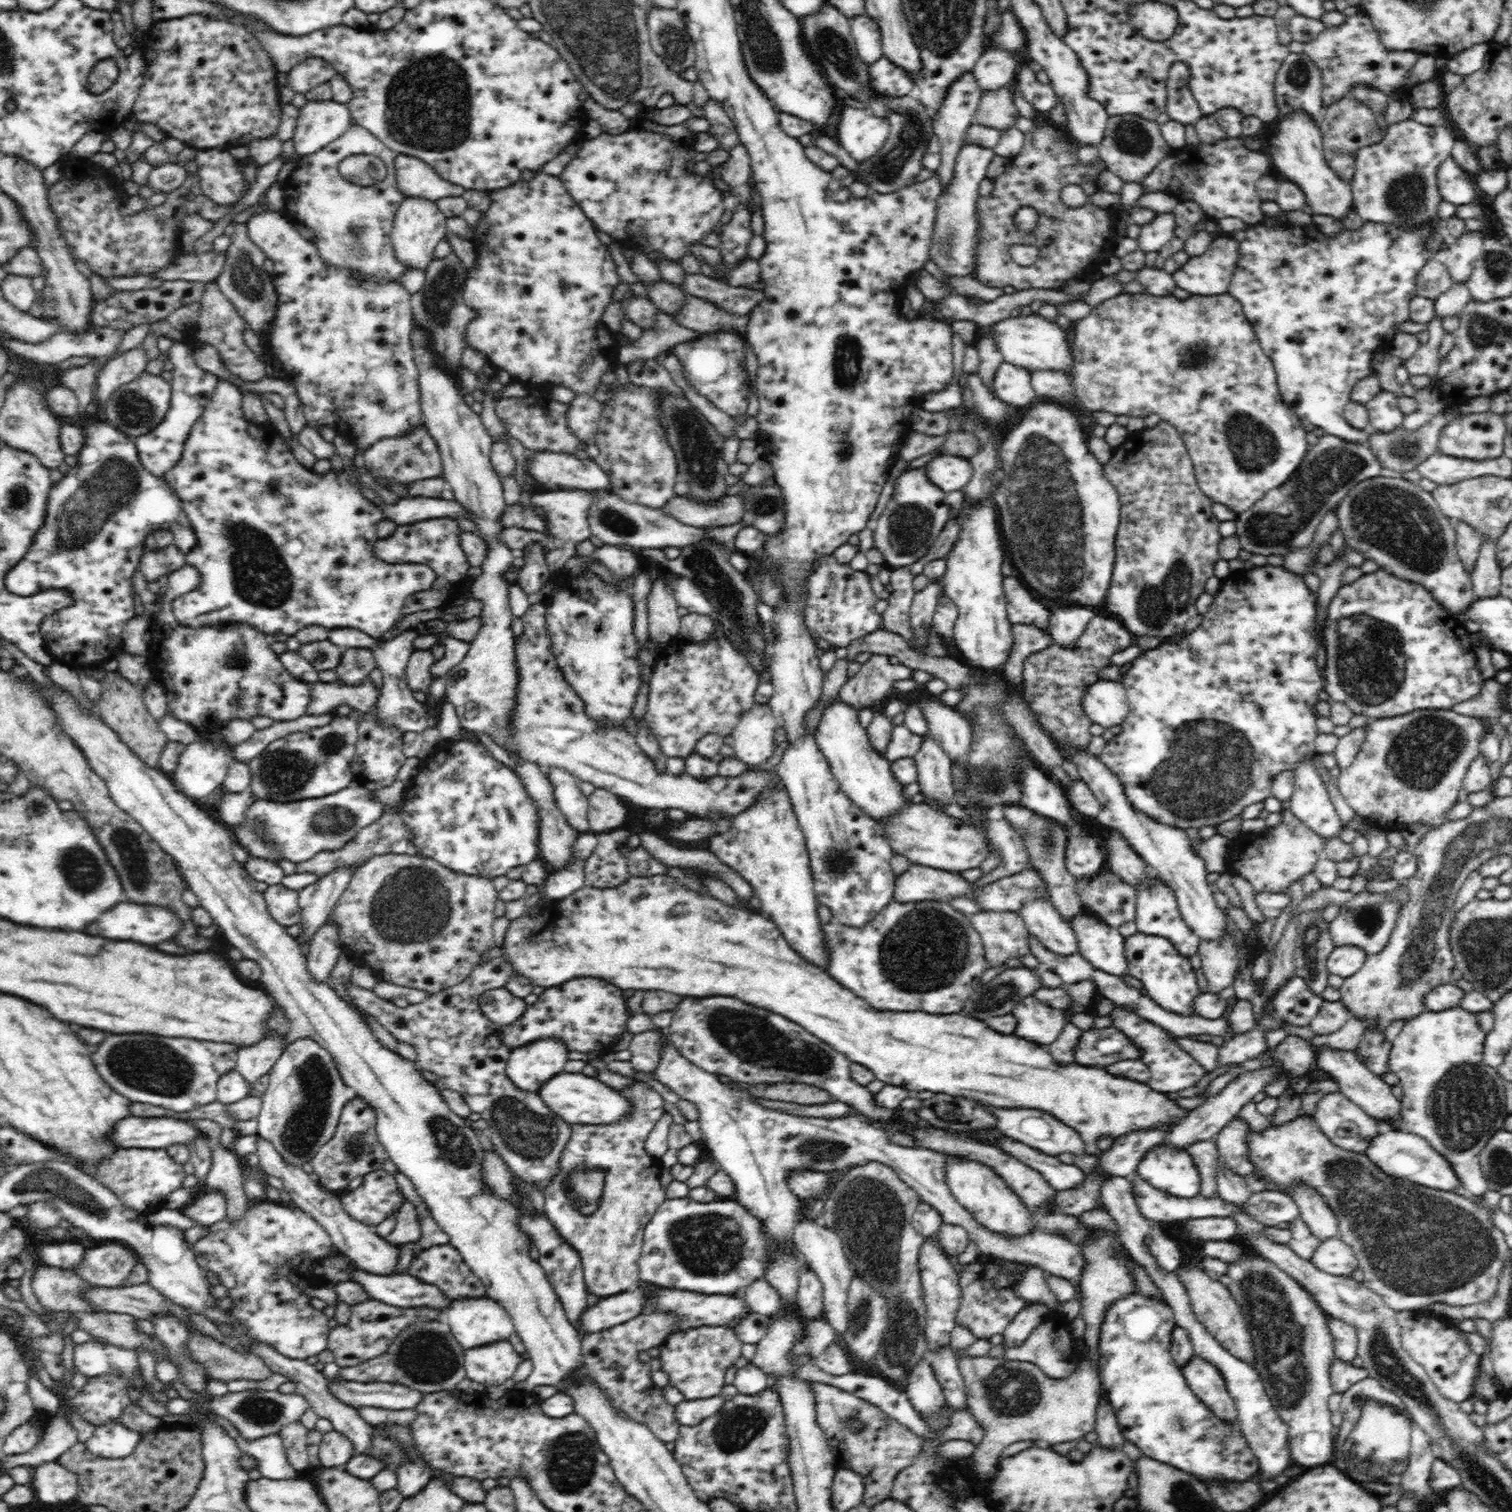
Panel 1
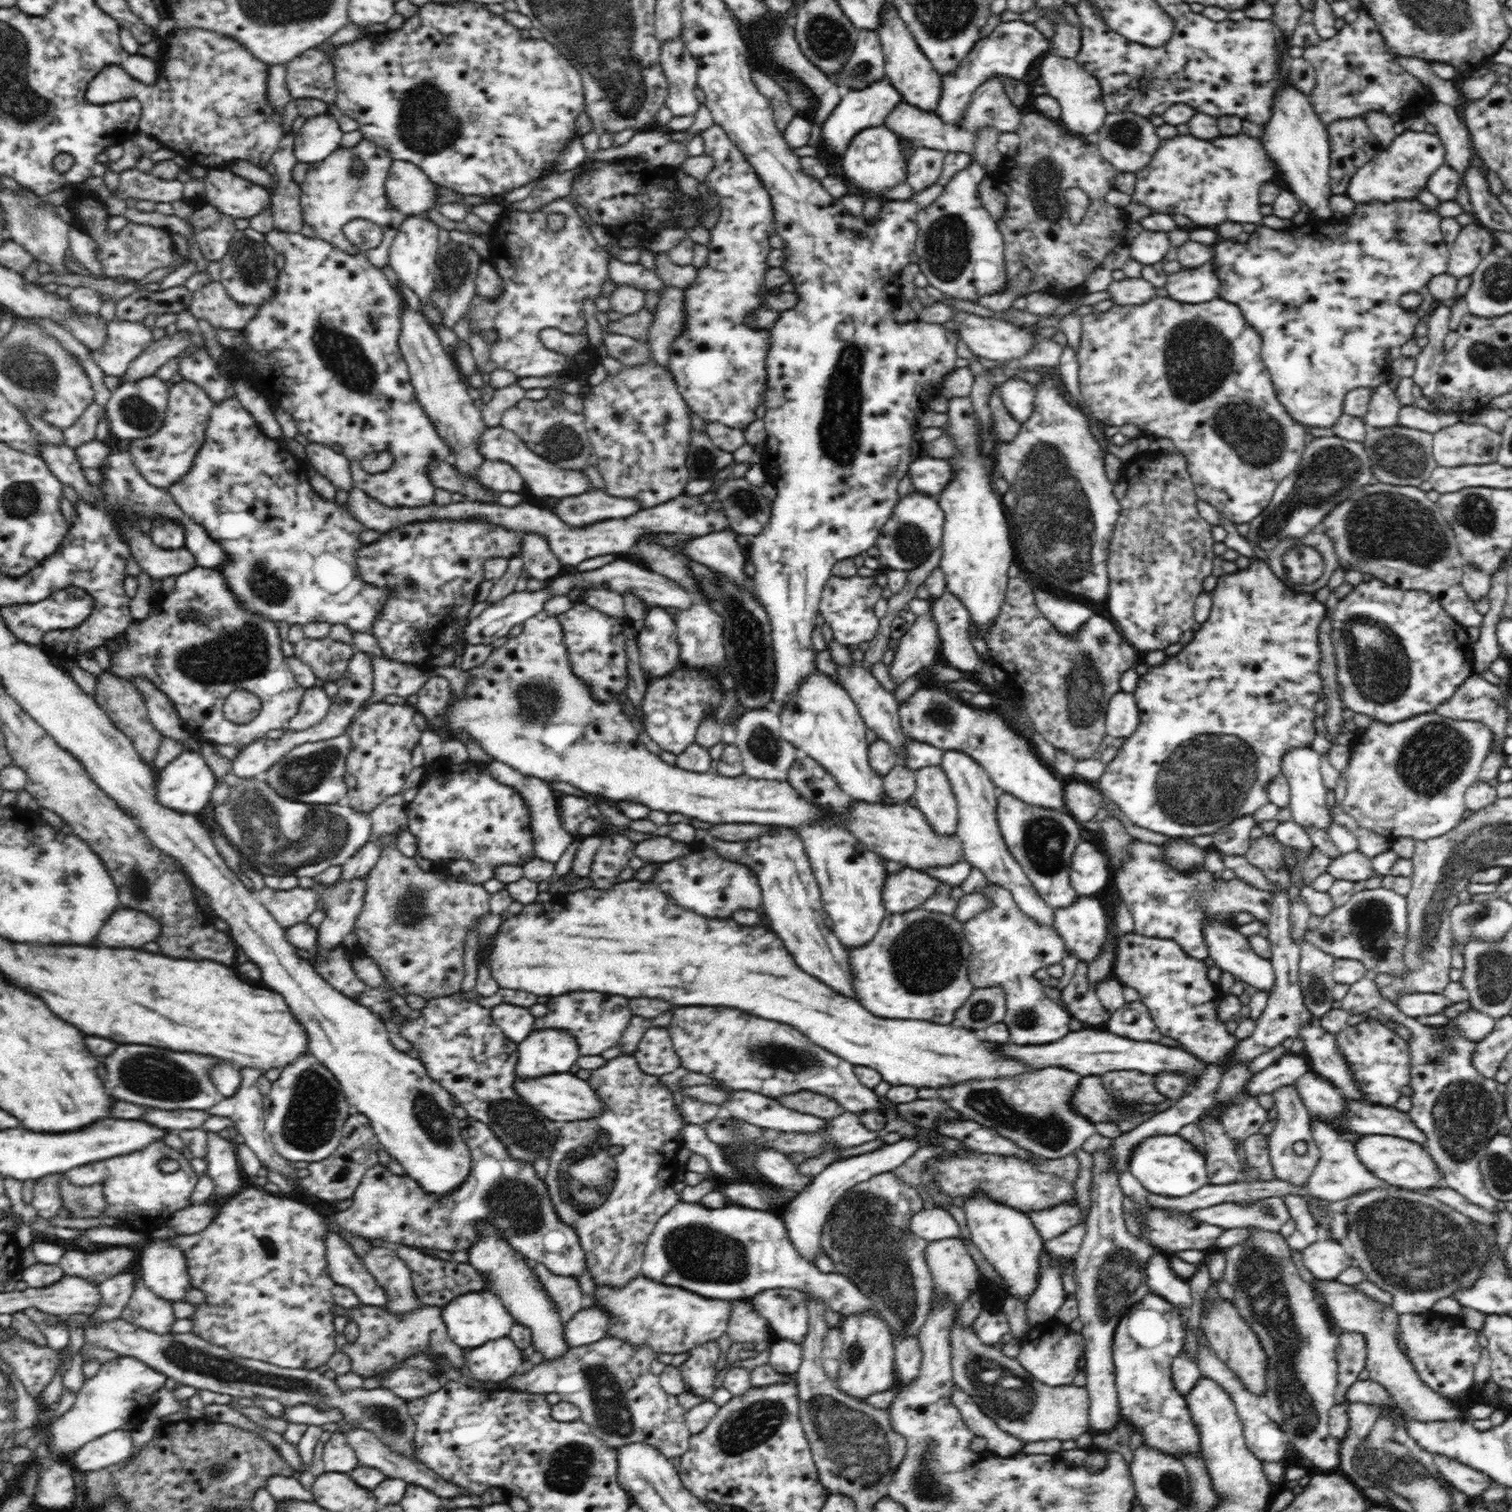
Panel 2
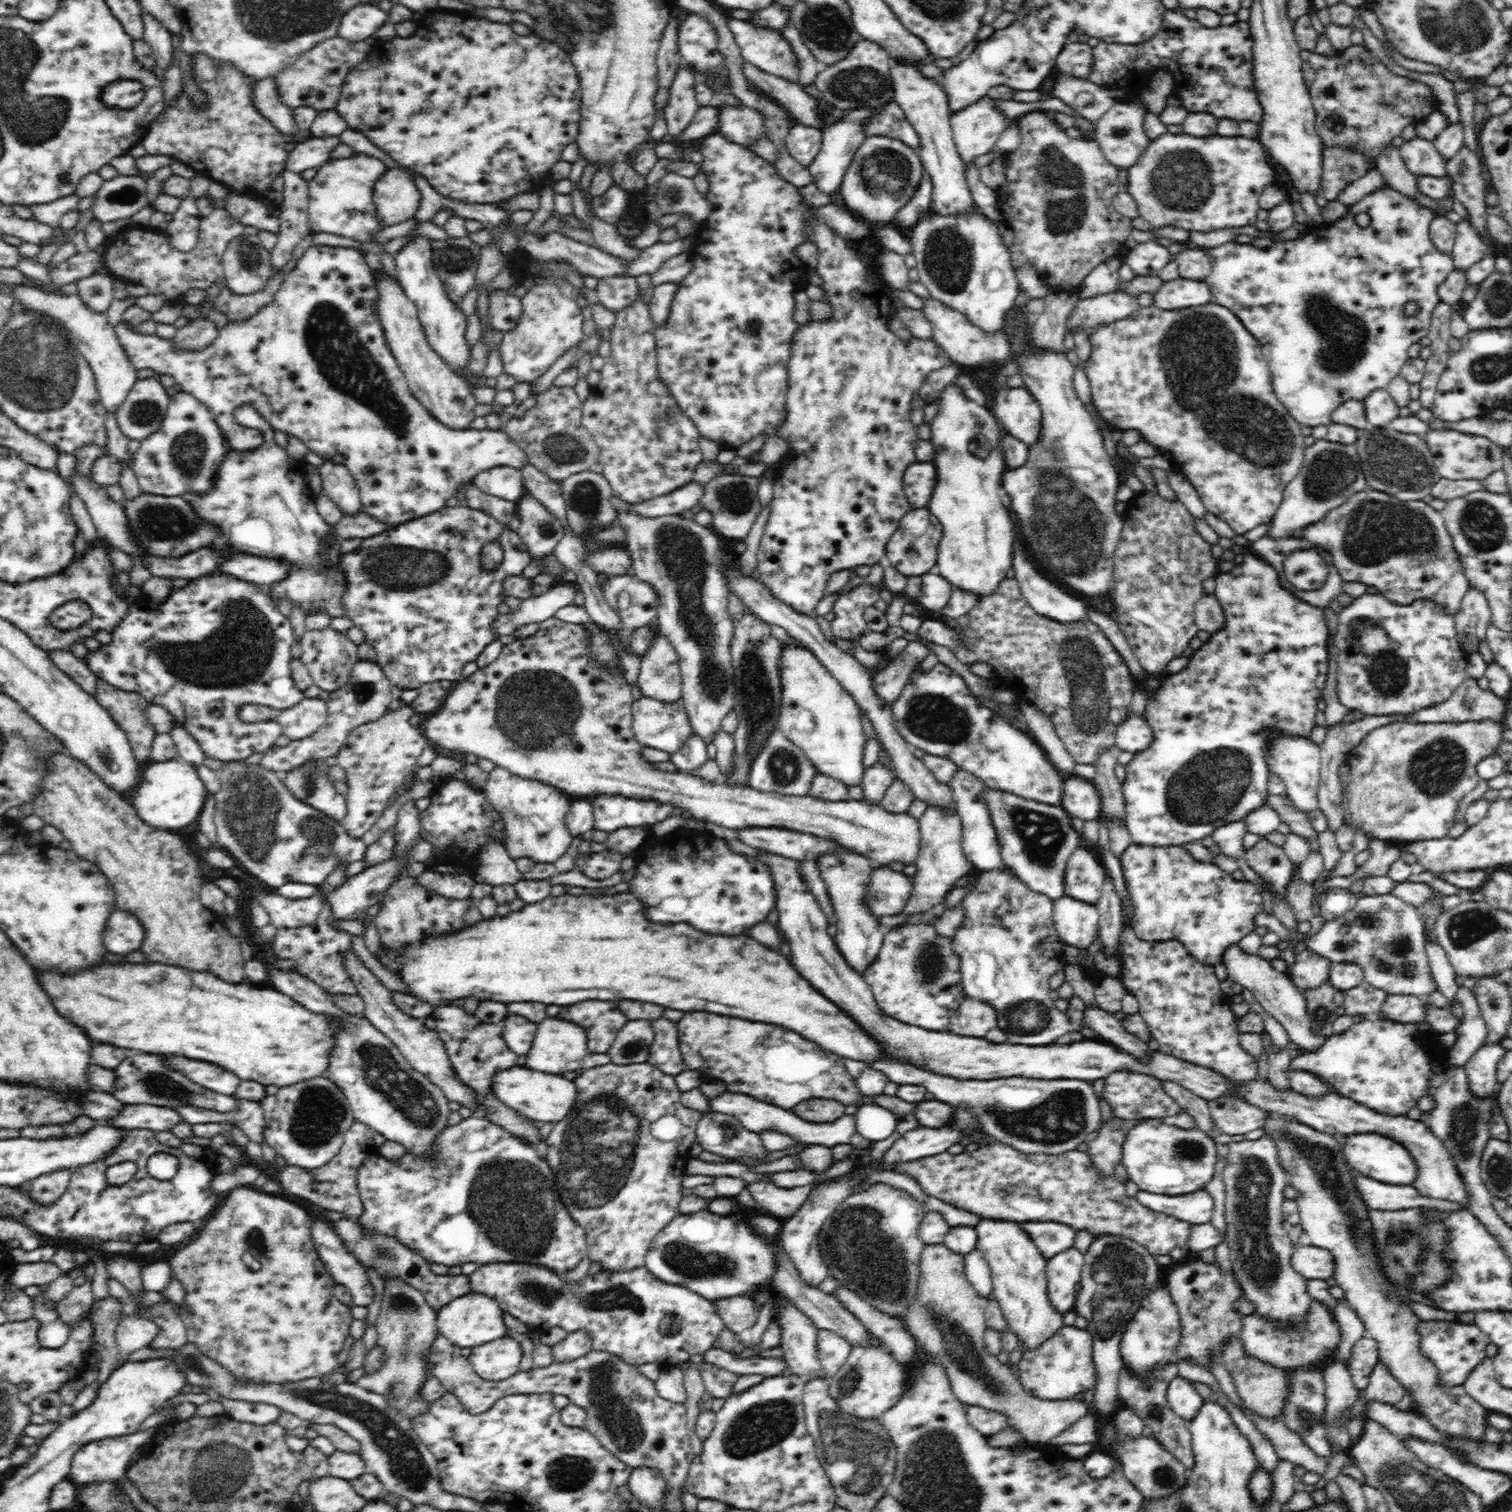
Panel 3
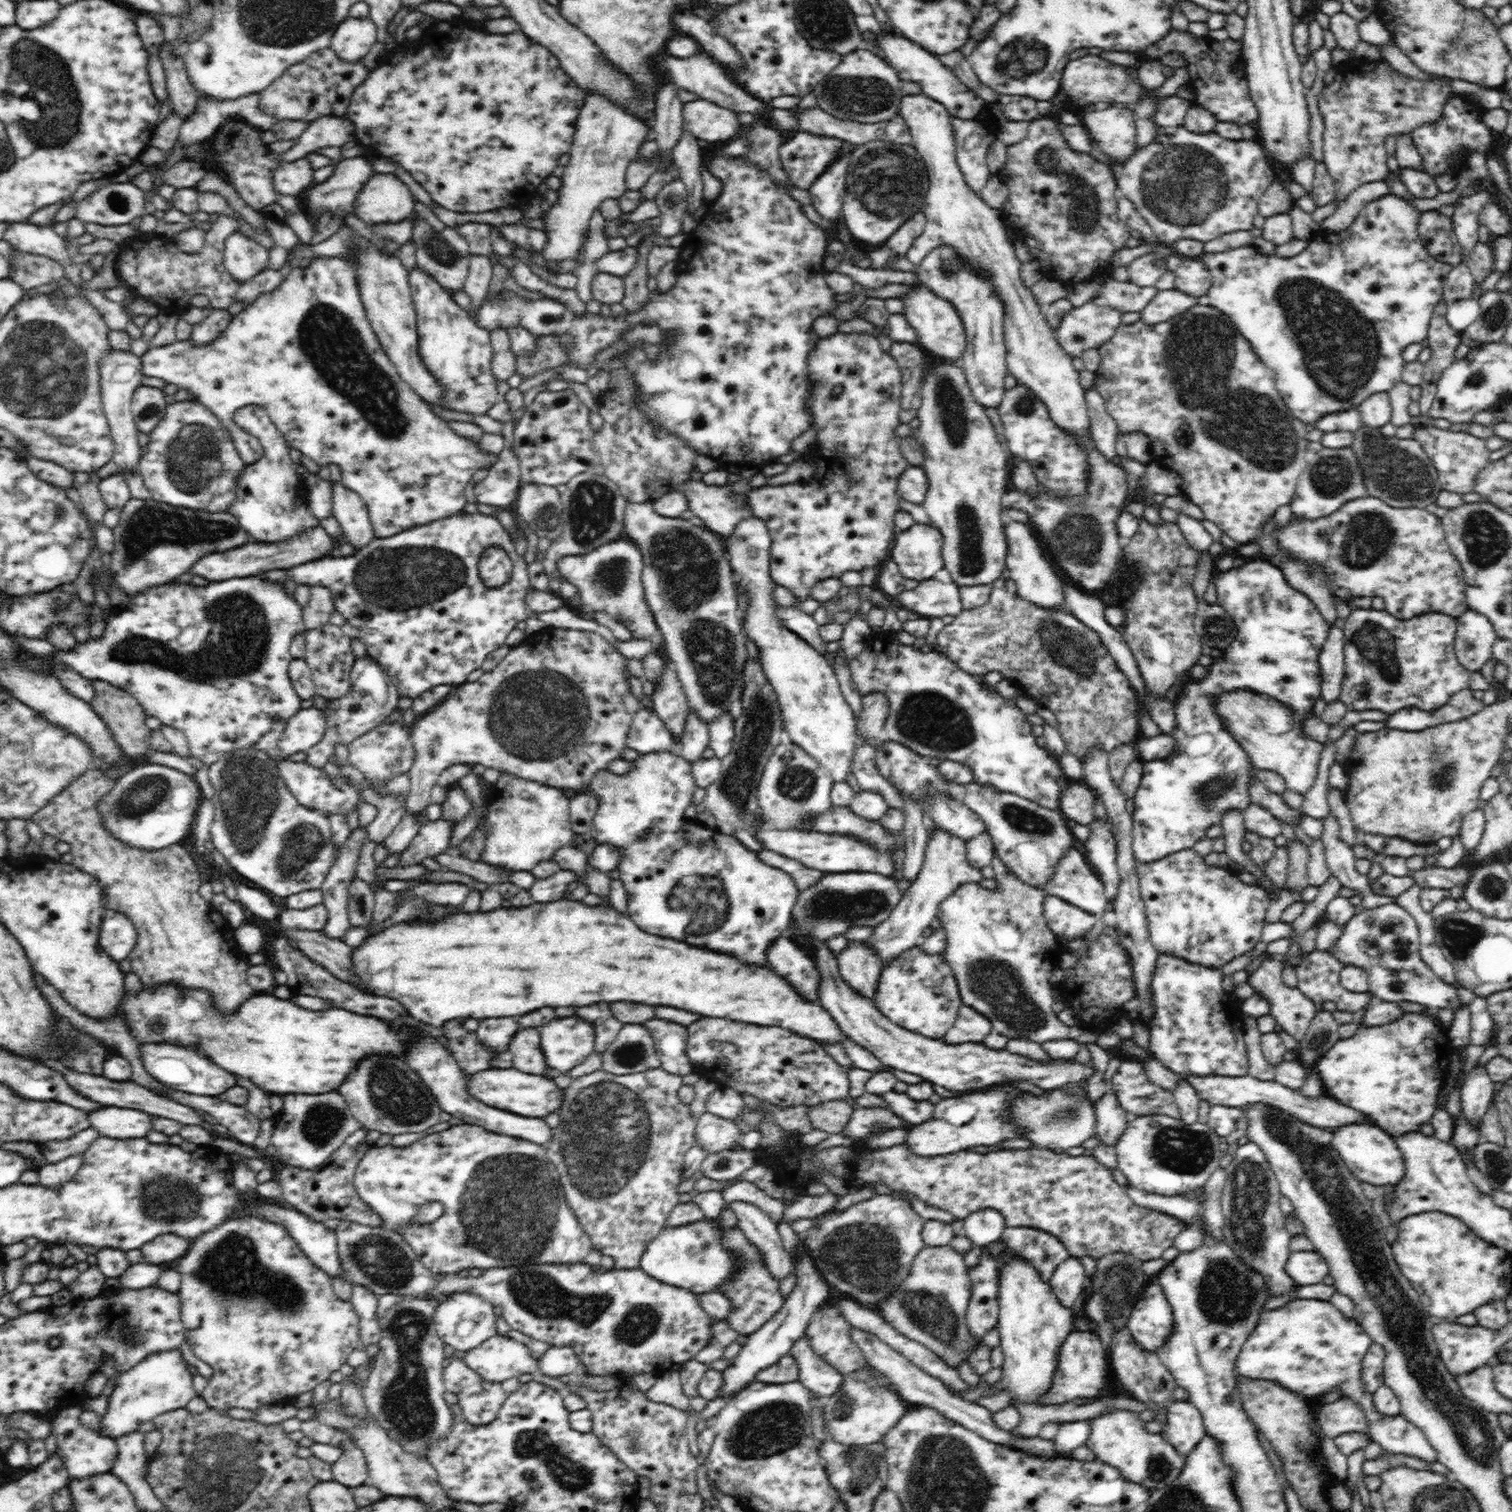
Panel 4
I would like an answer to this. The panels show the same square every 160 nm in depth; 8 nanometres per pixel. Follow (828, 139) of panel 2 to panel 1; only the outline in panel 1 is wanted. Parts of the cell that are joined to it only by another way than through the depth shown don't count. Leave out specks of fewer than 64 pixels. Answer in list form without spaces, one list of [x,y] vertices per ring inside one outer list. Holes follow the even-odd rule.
[[[880,56],[874,64],[869,66],[869,83],[867,86],[873,92],[883,96],[907,96],[914,88],[915,81],[911,76],[890,62],[885,56]]]

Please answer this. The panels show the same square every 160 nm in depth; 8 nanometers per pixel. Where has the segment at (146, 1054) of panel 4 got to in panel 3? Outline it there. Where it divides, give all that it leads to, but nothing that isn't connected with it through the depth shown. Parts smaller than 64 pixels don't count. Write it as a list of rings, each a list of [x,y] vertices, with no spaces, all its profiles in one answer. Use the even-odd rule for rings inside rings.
[[[163,1056],[168,1068],[182,1072],[184,1076],[196,1082],[196,1085],[220,1095],[234,1096],[241,1079],[233,1072],[203,1060],[189,1059],[185,1056]]]

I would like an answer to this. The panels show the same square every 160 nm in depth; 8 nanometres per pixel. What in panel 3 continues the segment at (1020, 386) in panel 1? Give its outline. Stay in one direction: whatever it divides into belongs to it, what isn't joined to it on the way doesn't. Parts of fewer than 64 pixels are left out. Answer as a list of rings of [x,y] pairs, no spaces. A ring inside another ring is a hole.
[[[1004,388],[989,405],[1002,431],[1032,446],[1040,438],[1042,411],[1033,394],[1026,388]]]

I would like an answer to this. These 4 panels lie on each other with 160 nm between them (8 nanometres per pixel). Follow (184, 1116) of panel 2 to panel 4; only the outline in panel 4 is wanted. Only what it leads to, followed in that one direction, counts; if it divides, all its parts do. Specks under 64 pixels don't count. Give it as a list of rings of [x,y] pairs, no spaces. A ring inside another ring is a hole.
[[[104,1107],[87,1114],[92,1128],[98,1131],[99,1136],[107,1138],[117,1140],[145,1138],[152,1128],[150,1116],[136,1110]]]

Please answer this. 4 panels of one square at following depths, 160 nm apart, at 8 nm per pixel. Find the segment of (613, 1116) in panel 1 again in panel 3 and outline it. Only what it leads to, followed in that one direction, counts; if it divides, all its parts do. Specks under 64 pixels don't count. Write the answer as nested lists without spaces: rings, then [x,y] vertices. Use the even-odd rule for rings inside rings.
[[[516,1066],[496,1073],[492,1078],[492,1093],[498,1100],[502,1100],[504,1105],[518,1110],[530,1120],[542,1120],[542,1122],[556,1123],[568,1116],[570,1108],[578,1102],[576,1100],[576,1086],[574,1082],[562,1078],[562,1076],[552,1076],[546,1072],[534,1072],[526,1066]]]

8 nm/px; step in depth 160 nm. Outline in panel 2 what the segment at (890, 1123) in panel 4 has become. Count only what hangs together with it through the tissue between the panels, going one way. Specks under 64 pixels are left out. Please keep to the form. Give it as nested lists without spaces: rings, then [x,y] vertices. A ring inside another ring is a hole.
[[[736,1091],[730,1093],[730,1099],[727,1099],[721,1105],[724,1110],[728,1110],[730,1118],[746,1121],[760,1129],[770,1129],[778,1132],[801,1132],[802,1134],[816,1134],[824,1131],[827,1126],[827,1120],[812,1116],[810,1114],[792,1111],[790,1108],[779,1104],[776,1099],[772,1099],[762,1094],[749,1091]]]

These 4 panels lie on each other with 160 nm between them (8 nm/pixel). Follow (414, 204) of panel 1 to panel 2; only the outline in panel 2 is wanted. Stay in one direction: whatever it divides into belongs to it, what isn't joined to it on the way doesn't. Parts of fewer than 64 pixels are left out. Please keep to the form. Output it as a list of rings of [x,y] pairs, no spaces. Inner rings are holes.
[[[425,212],[406,216],[392,241],[389,250],[389,266],[396,272],[399,280],[418,295],[421,309],[429,324],[435,326],[444,325],[444,317],[440,315],[440,309],[434,307],[430,301],[430,294],[434,290],[434,276],[436,276],[436,255],[439,250],[438,230],[440,226],[425,216]]]

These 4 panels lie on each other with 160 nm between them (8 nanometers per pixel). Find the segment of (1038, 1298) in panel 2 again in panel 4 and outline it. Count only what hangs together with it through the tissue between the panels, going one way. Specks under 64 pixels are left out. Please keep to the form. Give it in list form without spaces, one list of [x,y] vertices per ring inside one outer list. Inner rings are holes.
[[[1069,1256],[1064,1262],[1058,1264],[1048,1283],[1058,1297],[1058,1301],[1065,1307],[1072,1307],[1076,1298],[1082,1294],[1086,1281],[1087,1276],[1080,1259]]]

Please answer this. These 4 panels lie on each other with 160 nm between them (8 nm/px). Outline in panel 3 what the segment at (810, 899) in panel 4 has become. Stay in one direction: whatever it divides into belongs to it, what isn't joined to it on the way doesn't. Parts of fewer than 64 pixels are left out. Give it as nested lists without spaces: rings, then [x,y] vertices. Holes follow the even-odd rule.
[[[877,866],[870,876],[865,894],[865,905],[874,916],[892,916],[900,913],[912,894],[913,878],[888,866]]]

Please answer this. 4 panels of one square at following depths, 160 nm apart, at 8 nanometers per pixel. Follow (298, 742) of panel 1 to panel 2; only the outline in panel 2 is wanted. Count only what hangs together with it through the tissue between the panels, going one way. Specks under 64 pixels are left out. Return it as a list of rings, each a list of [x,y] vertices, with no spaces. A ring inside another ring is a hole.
[[[380,655],[372,657],[372,665],[372,696],[364,704],[364,708],[372,702],[382,701],[390,694],[406,699],[411,694],[417,693],[430,678],[427,672],[422,672],[412,665],[381,658]],[[348,732],[331,740],[302,744],[266,772],[266,781],[278,795],[288,800],[306,804],[339,804],[344,802],[350,790],[344,783],[344,775],[347,773],[345,760],[351,748],[352,739]]]

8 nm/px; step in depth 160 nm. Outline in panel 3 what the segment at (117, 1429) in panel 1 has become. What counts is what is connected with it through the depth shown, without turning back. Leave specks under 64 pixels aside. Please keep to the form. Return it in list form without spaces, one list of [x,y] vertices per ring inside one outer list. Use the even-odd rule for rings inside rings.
[[[153,1430],[137,1431],[126,1436],[103,1438],[85,1444],[75,1452],[71,1460],[68,1477],[74,1483],[112,1482],[125,1476],[129,1461],[135,1451],[145,1445],[153,1437]]]

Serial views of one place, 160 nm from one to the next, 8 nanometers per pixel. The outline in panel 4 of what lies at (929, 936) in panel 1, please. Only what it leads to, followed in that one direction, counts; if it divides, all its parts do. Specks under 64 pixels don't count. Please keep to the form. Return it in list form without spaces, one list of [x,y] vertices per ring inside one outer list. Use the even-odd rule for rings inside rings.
[[[918,946],[902,952],[890,964],[883,966],[874,1003],[886,1018],[898,1026],[938,1039],[952,1028],[963,1004],[955,974],[943,954],[926,954]]]

